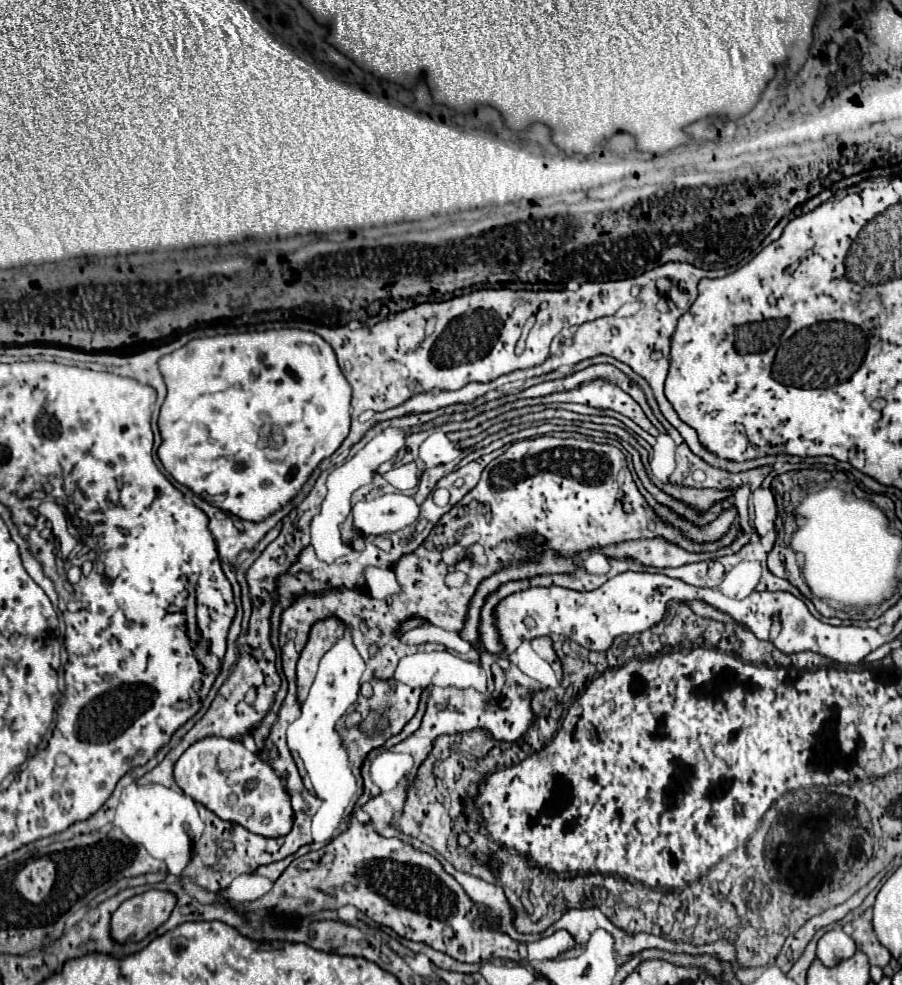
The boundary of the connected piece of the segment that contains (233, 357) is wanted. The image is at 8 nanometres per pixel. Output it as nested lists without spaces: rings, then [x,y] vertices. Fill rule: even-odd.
[[[289,329],[289,331],[253,331],[253,333],[241,333],[241,335],[215,335],[205,339],[191,339],[187,345],[179,347],[177,351],[163,355],[159,359],[159,371],[167,385],[167,397],[161,405],[157,427],[161,435],[161,445],[157,449],[157,457],[161,459],[163,467],[169,471],[169,475],[183,487],[191,489],[195,495],[201,495],[201,491],[207,491],[209,495],[217,495],[217,491],[227,493],[227,499],[221,503],[215,503],[215,507],[229,511],[231,515],[237,515],[245,521],[261,521],[273,515],[273,511],[279,511],[283,505],[287,505],[297,491],[305,485],[305,481],[311,477],[311,473],[317,469],[317,465],[335,453],[335,449],[343,443],[343,439],[349,433],[351,423],[351,387],[343,375],[343,371],[337,365],[335,351],[327,341],[323,341],[313,331],[301,331],[301,329]]]

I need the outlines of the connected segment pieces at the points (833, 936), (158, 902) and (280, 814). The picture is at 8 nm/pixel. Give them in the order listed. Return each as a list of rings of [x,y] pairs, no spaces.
[[[831,929],[817,941],[817,957],[825,967],[833,967],[839,961],[849,959],[855,953],[855,949],[857,947],[853,939],[841,929]]]
[[[147,891],[121,903],[111,917],[111,939],[115,943],[141,941],[161,923],[175,907],[175,895],[169,891]]]
[[[225,737],[199,739],[177,759],[173,775],[177,785],[193,801],[205,805],[225,821],[235,821],[265,837],[279,837],[291,831],[293,809],[283,787],[283,779],[267,761],[247,751],[239,741]]]

